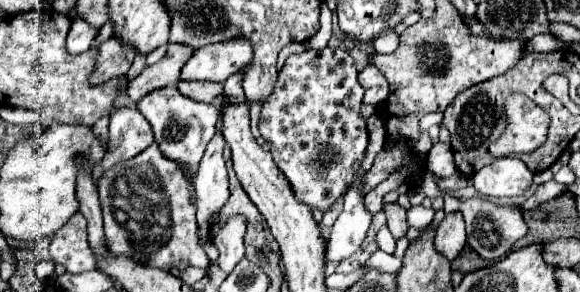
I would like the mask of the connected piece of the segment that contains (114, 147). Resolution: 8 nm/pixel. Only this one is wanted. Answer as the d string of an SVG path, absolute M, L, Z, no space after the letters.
M132 108L116 110L110 116L110 142L102 160L102 170L110 170L118 162L134 158L150 144L154 144L154 134L148 120Z

